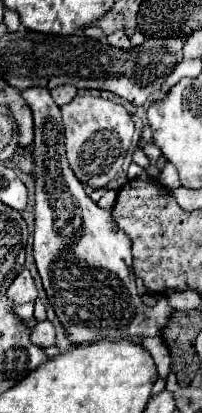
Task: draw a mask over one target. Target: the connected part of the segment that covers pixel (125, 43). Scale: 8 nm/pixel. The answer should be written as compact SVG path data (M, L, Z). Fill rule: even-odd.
M124 30L112 32L110 36L106 36L106 40L108 40L112 46L116 46L116 48L130 48L130 40L128 40L128 36L126 36Z

